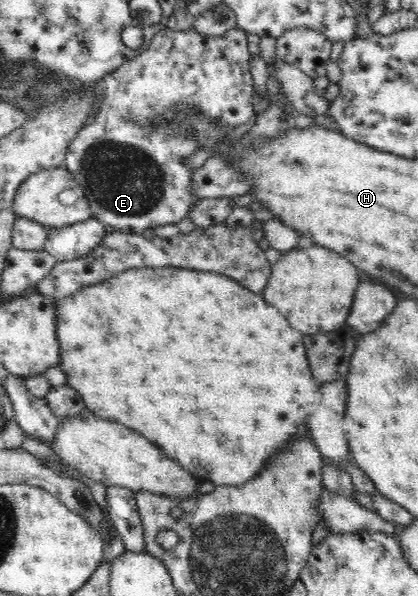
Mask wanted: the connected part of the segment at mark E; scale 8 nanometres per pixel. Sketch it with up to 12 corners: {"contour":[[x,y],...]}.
{"contour":[[159,30],[64,166],[125,233],[194,205],[178,103],[254,116],[246,31]]}

